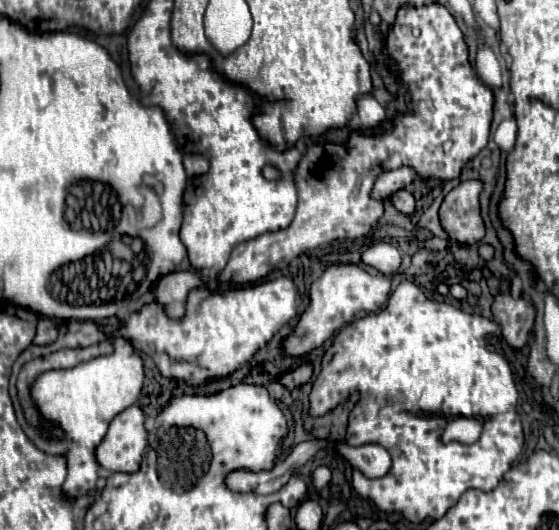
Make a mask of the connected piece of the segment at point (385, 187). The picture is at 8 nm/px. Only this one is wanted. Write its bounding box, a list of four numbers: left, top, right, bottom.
[370,167,418,199]

